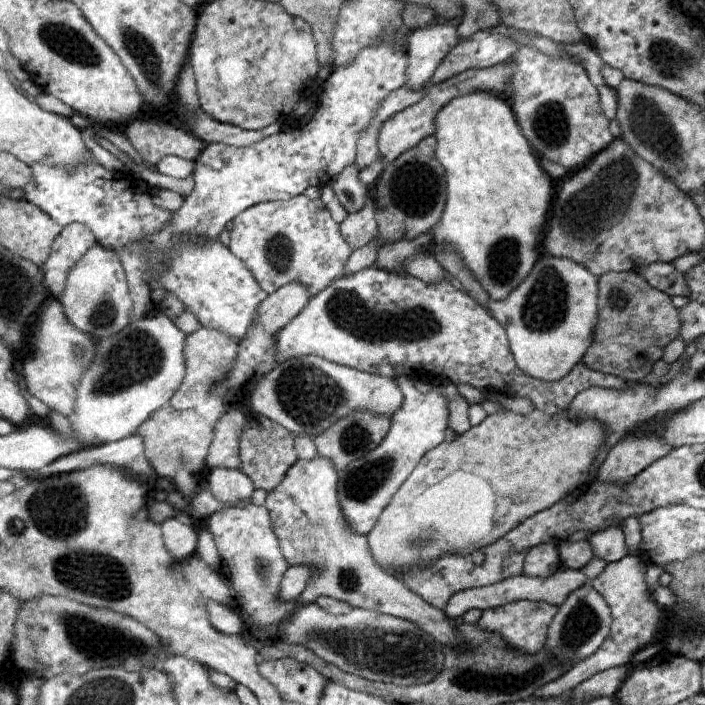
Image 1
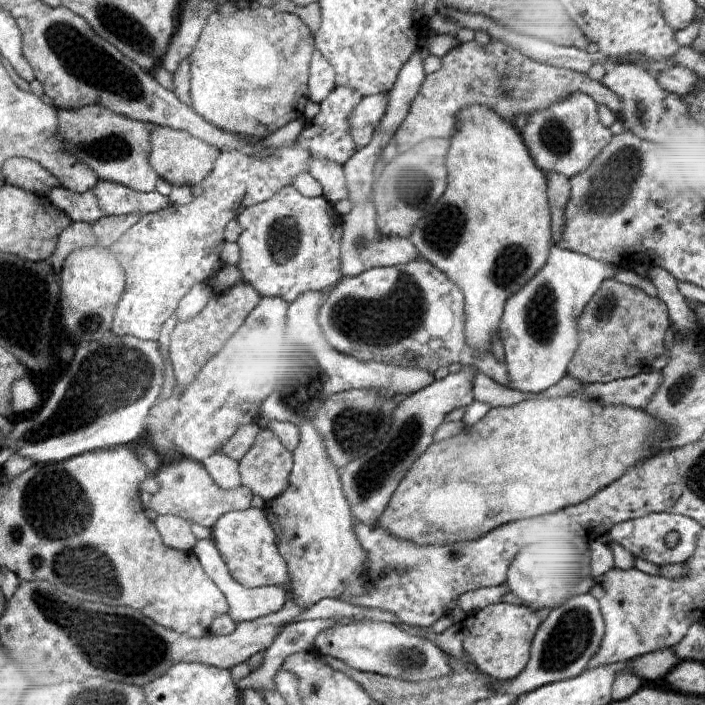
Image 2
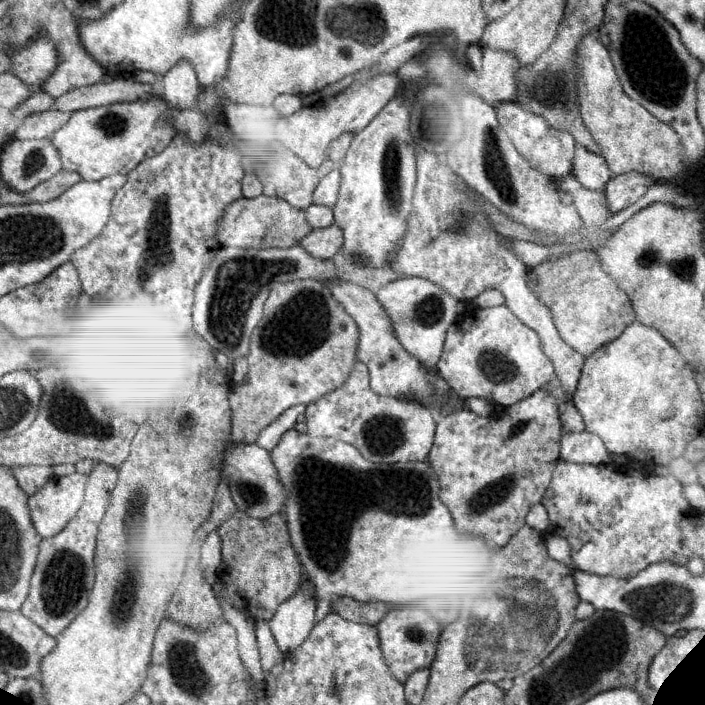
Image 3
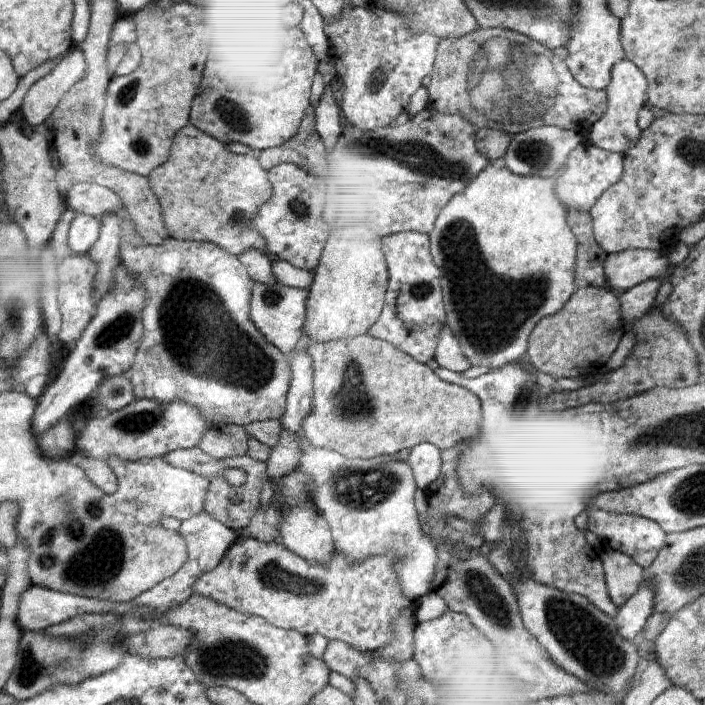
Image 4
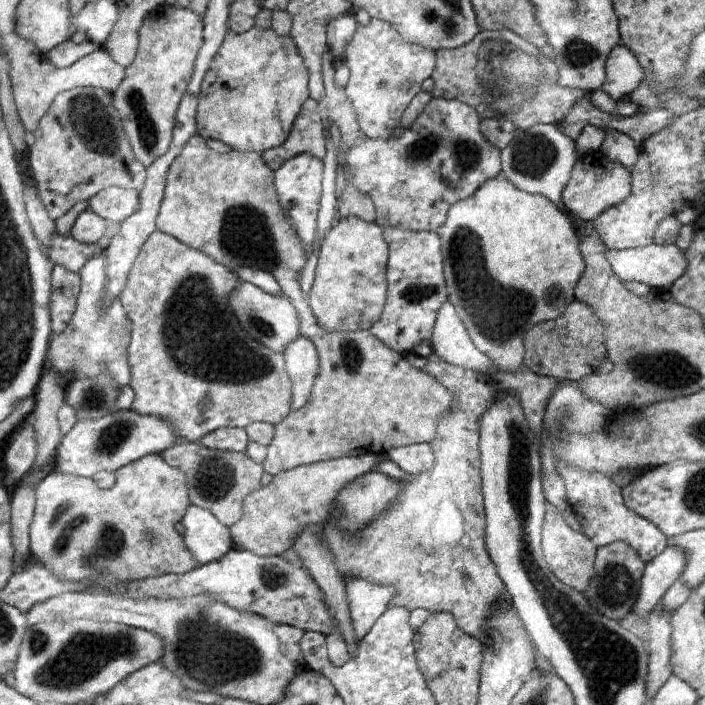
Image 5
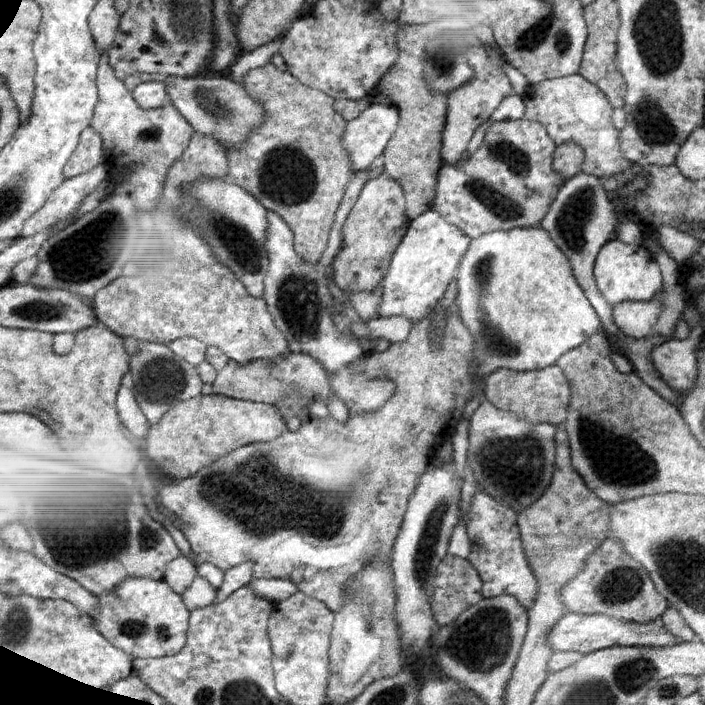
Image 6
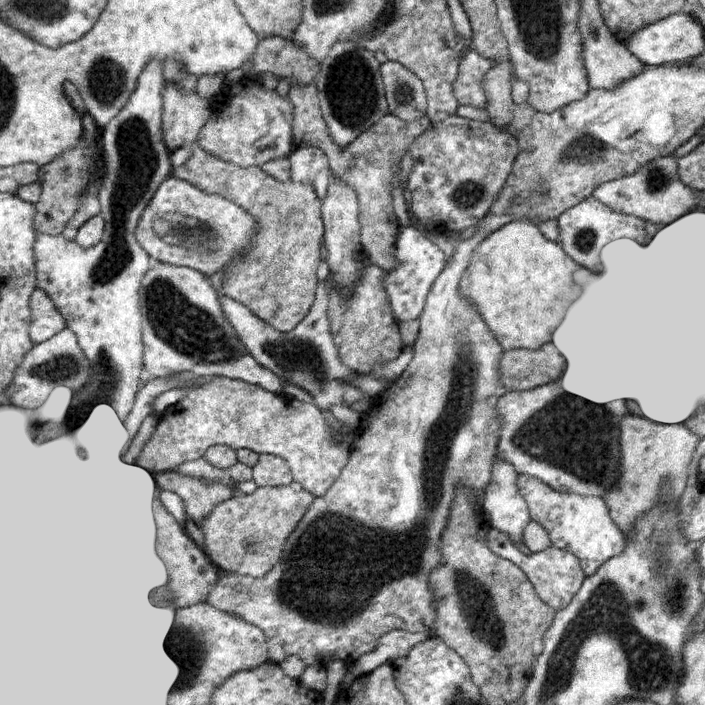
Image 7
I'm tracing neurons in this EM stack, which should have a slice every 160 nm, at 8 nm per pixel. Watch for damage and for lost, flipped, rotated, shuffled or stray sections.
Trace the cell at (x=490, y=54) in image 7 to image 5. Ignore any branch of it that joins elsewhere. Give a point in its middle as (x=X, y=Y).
(x=501, y=3)

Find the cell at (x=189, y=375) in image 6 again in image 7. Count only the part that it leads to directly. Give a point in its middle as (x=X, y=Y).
(x=201, y=497)

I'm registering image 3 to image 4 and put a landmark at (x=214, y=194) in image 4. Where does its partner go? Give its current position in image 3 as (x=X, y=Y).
(x=559, y=305)

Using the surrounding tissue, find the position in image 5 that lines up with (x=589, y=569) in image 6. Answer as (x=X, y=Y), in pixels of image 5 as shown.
(x=681, y=483)

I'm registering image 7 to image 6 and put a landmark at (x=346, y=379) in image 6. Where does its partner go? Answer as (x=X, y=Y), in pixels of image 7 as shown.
(x=379, y=423)

